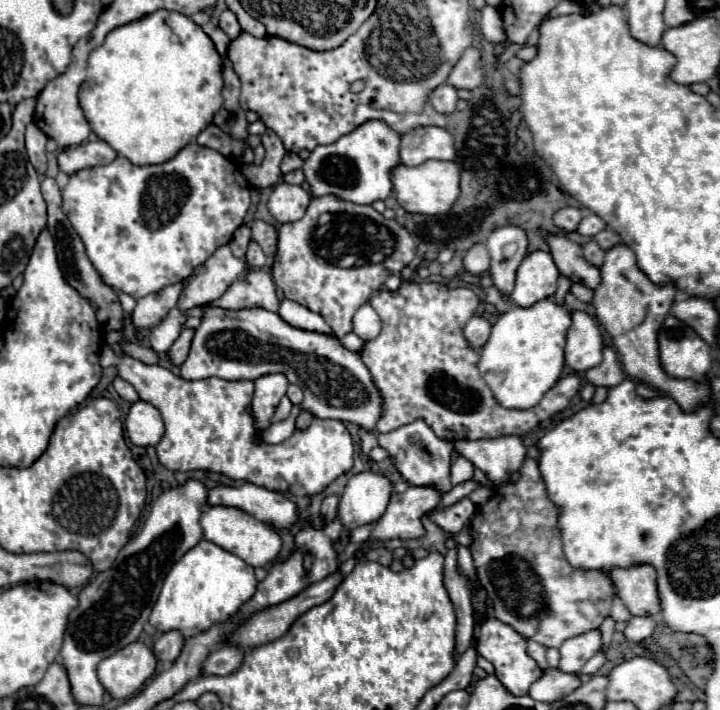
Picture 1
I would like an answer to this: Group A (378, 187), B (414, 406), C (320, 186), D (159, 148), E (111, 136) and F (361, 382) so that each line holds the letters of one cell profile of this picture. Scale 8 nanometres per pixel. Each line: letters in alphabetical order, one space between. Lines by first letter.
A C
B
D E
F

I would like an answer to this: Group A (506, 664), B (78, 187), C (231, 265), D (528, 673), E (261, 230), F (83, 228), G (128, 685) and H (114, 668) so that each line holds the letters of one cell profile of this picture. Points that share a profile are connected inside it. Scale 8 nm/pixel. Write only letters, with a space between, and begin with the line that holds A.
A D
B F
C
E
G H

